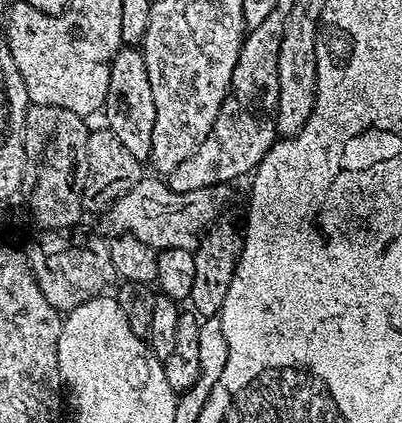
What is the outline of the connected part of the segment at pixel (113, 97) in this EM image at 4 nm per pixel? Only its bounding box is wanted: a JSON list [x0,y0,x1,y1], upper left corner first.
[106,47,153,162]

